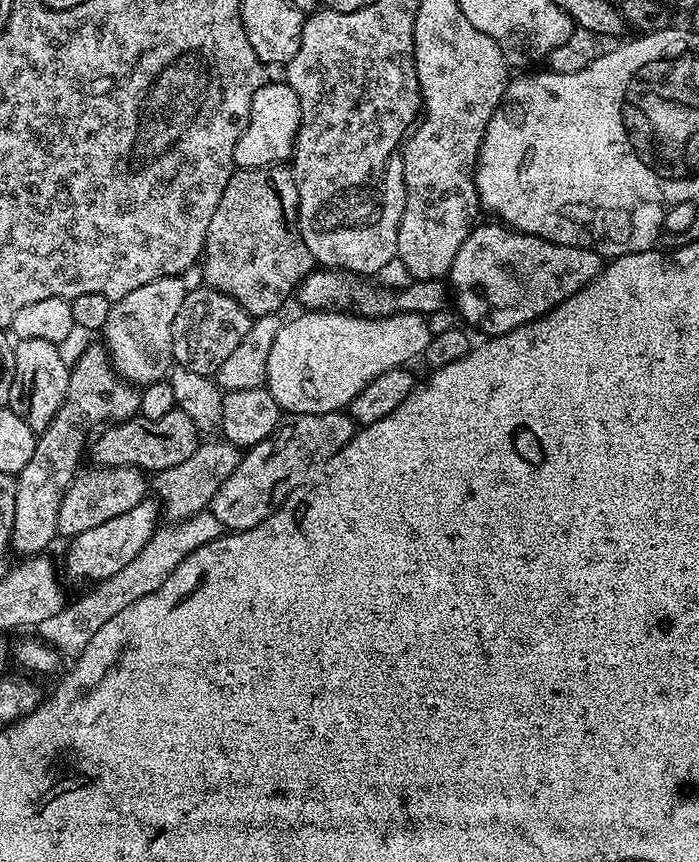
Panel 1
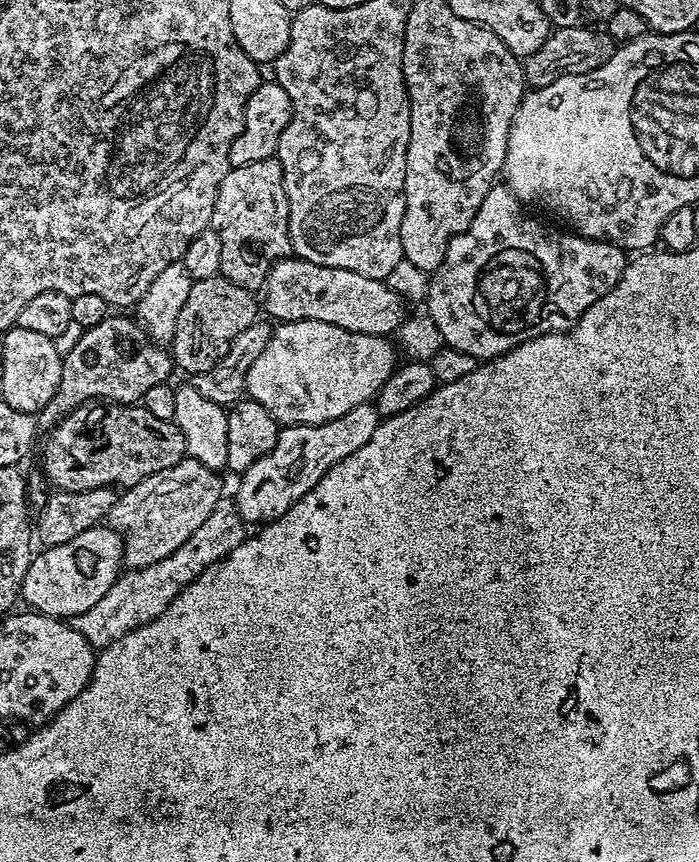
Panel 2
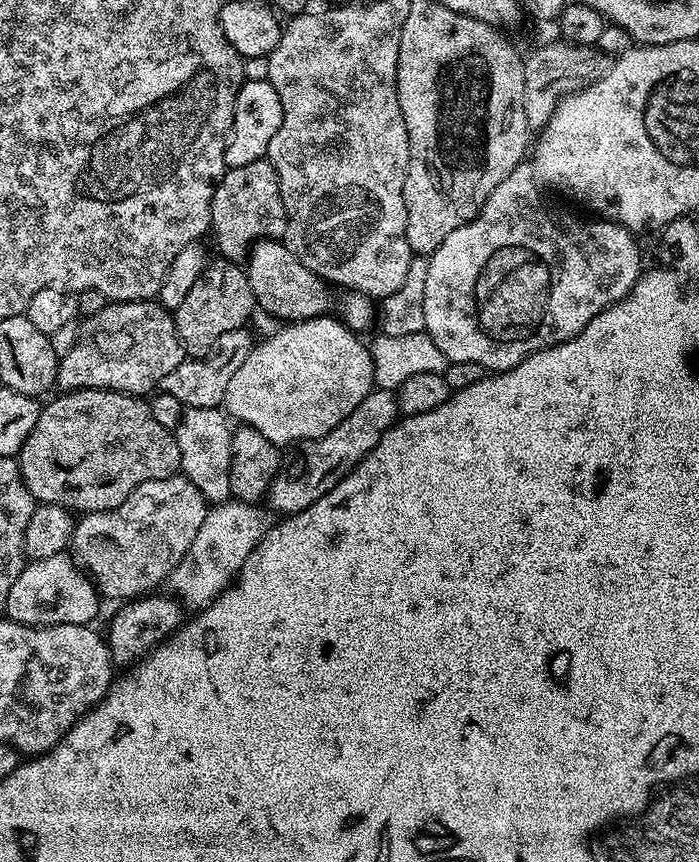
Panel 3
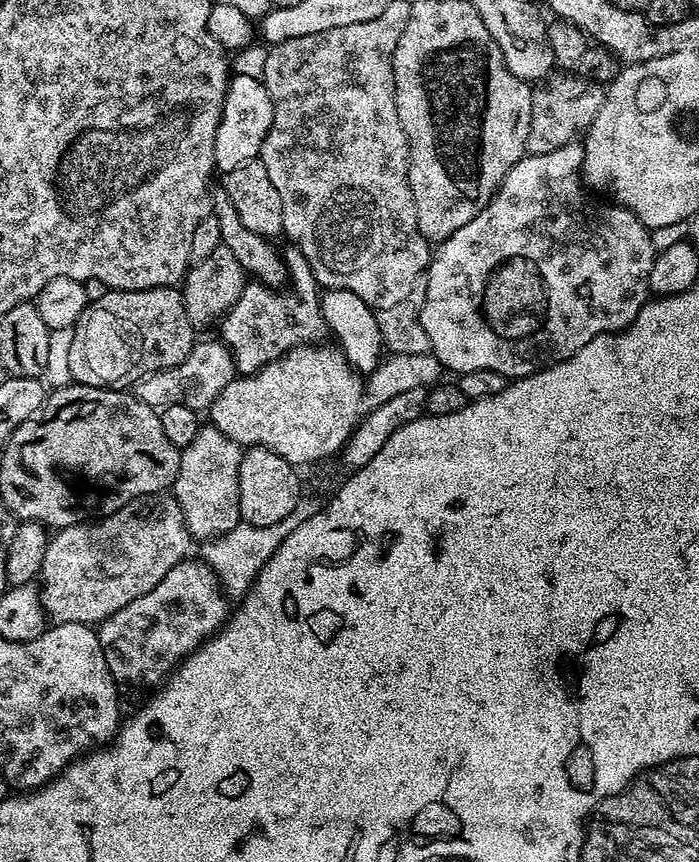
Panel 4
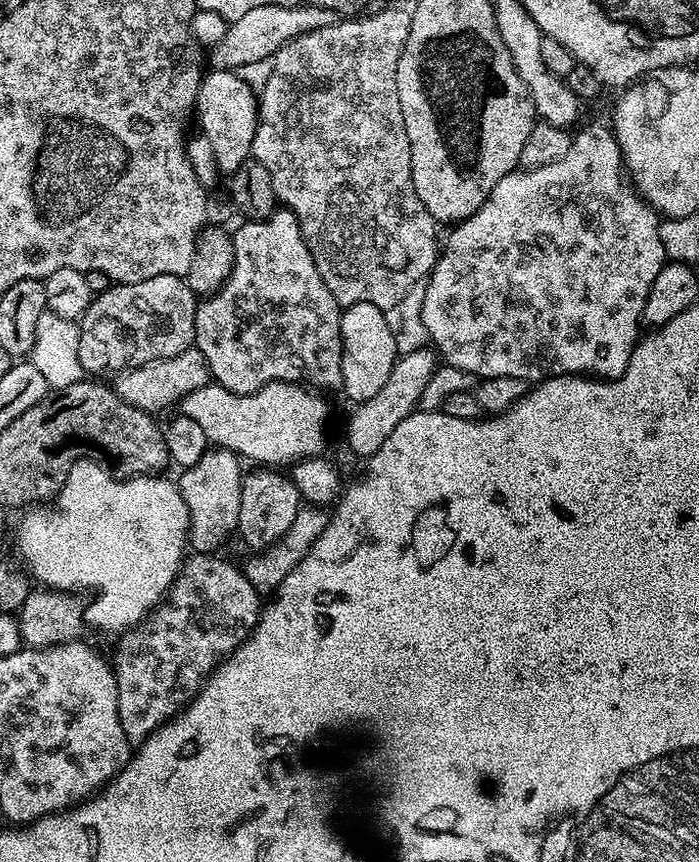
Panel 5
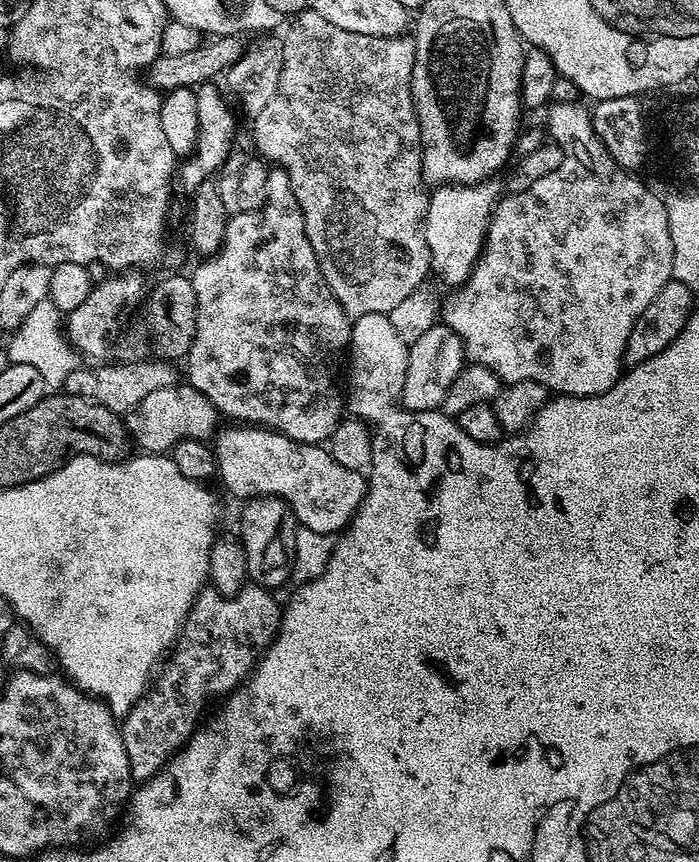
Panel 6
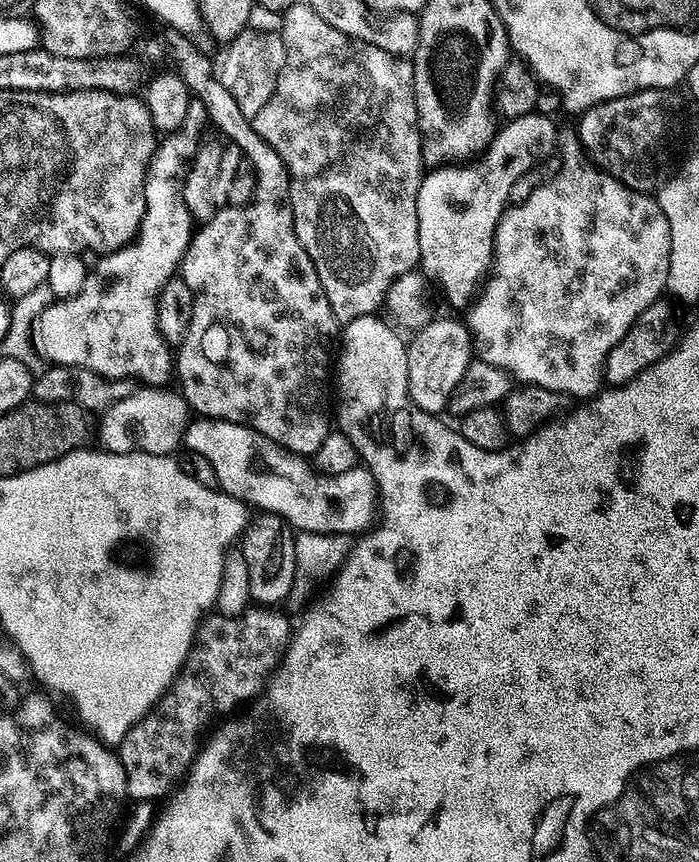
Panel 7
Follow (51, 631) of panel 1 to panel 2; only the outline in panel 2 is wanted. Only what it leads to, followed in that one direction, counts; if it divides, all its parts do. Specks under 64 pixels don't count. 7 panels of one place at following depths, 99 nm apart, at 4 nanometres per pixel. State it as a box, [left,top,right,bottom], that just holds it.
[70,498,246,650]

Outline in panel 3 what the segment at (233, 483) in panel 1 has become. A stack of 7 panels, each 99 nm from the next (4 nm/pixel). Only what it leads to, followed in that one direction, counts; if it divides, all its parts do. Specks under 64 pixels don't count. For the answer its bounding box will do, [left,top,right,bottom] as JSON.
[266,388,400,514]

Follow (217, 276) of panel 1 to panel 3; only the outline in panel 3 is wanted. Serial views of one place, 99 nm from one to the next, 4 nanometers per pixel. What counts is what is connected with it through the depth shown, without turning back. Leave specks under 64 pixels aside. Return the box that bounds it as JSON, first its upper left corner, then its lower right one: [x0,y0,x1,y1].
[211,158,288,262]

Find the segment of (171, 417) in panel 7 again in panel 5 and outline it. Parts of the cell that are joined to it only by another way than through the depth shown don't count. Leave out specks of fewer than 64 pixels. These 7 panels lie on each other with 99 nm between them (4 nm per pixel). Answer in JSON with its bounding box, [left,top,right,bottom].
[178,380,328,466]

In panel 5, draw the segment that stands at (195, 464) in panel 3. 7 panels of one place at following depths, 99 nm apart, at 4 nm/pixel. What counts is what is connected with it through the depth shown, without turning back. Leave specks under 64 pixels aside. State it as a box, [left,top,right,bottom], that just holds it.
[177,446,244,553]

